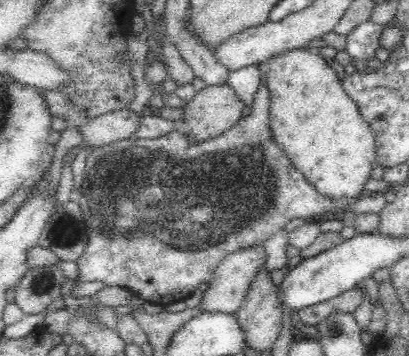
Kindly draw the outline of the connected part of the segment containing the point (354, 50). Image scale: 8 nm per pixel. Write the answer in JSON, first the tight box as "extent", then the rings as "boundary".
{"extent":[346,22,384,61],"boundary":[[[361,22],[346,35],[346,52],[360,61],[375,57],[376,49],[381,47],[379,40],[384,27],[375,22]]]}

